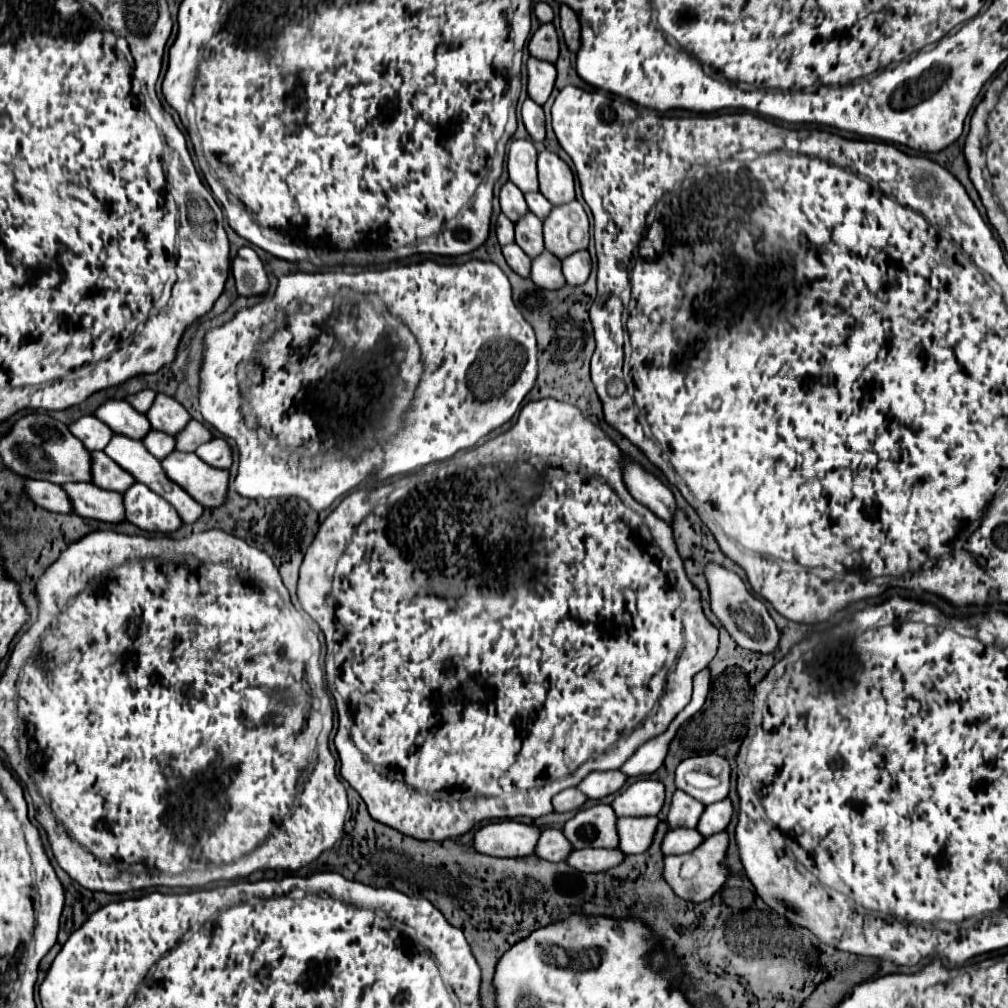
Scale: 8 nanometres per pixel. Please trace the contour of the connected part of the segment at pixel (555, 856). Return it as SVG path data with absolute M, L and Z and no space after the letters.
M547 828L541 832L541 838L537 842L535 854L549 860L549 862L561 862L567 860L569 854L573 852L573 846L565 838L565 834L557 828Z

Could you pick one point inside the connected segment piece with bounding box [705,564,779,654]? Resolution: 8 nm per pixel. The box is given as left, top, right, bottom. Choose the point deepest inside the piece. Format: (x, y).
(745, 617)

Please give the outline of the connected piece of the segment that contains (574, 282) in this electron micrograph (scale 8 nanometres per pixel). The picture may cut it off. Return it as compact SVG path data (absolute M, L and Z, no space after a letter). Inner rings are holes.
M579 250L563 260L563 274L569 286L581 286L591 274L591 256L587 250Z

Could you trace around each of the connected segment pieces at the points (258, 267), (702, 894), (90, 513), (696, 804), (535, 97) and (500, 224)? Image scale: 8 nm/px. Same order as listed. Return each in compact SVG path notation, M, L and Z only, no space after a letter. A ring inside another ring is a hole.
M241 248L233 260L233 276L239 296L263 296L269 290L269 276L263 268L263 262L251 248Z
M719 832L719 834L705 838L705 842L699 848L695 848L693 852L689 852L685 856L683 854L665 856L665 880L675 890L675 894L683 900L689 900L689 902L709 900L715 892L719 892L723 888L723 884L731 876L729 868L723 864L727 848L729 848L729 836L727 836L727 832Z
M85 482L63 486L63 490L69 494L75 514L109 524L125 522L125 506L119 492L101 490L99 486Z
M677 790L673 794L673 802L669 808L669 826L671 828L683 828L683 826L695 828L703 810L705 810L703 802L695 800L683 790Z
M529 58L529 62L527 62L527 74L529 74L529 82L527 82L529 98L533 102L537 102L539 106L543 106L547 102L547 98L551 96L557 70L555 70L553 64L541 62L537 58Z
M503 214L497 218L497 228L495 228L495 232L497 232L497 238L499 238L499 244L501 244L501 246L515 242L515 240L513 240L513 222L511 222L509 218L505 218Z

